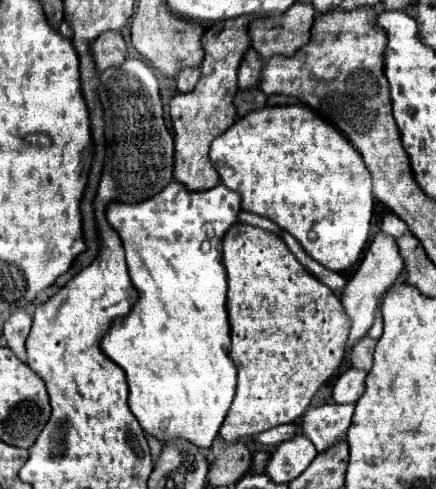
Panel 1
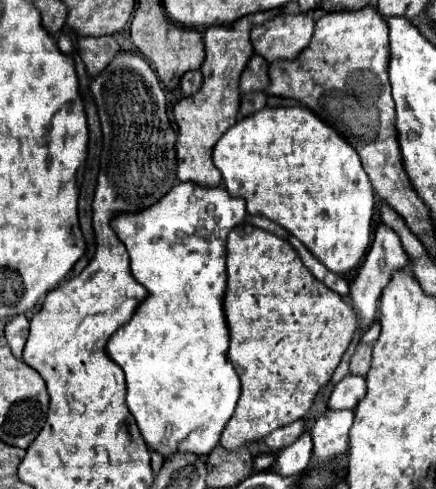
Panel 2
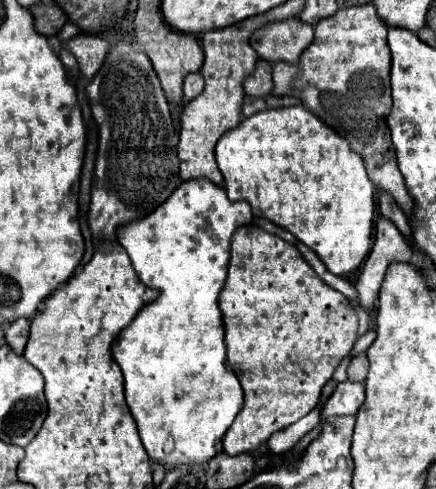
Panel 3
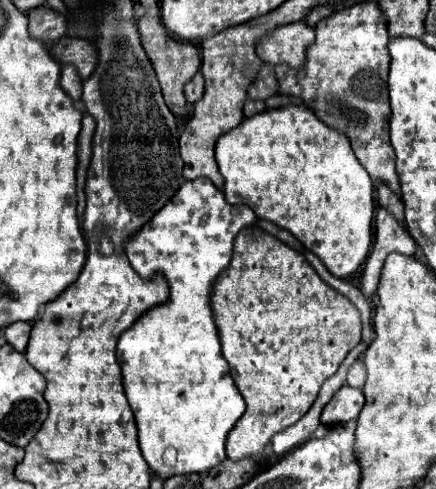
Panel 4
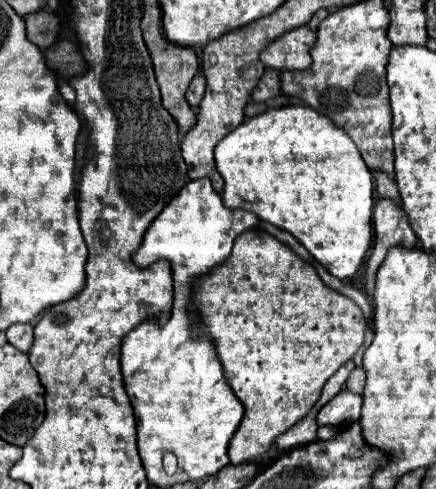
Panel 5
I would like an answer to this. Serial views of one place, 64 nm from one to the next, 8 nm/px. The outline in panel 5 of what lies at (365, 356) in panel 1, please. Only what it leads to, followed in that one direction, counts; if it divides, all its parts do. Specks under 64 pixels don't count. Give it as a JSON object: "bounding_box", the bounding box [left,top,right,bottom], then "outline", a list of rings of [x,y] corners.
{"bounding_box":[346,366,366,394],"outline":[[[356,366],[356,368],[352,370],[352,374],[348,376],[348,380],[346,380],[346,388],[352,390],[352,392],[362,394],[362,390],[364,390],[364,380],[366,380],[364,370],[362,370],[360,366]]]}

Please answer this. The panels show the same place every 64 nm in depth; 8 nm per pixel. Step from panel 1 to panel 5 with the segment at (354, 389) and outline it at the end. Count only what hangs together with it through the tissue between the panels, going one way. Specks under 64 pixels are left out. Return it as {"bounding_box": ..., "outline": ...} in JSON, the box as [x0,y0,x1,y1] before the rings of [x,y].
{"bounding_box":[318,388,362,426],"outline":[[[344,388],[328,404],[322,406],[322,410],[318,412],[318,424],[338,426],[344,422],[356,422],[360,418],[360,408],[362,408],[362,396]]]}

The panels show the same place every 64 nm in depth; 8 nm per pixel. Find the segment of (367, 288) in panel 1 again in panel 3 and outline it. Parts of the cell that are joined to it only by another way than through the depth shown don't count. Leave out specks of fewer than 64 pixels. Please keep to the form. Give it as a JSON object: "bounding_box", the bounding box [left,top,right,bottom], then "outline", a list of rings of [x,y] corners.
{"bounding_box":[356,218,412,312],"outline":[[[380,218],[376,224],[374,246],[356,282],[358,302],[366,312],[374,310],[374,300],[378,298],[378,290],[384,282],[388,266],[394,262],[408,262],[410,258],[412,258],[412,246],[394,228],[390,220]]]}

